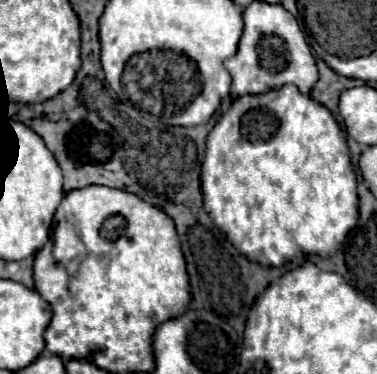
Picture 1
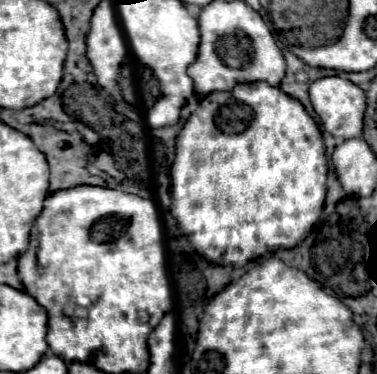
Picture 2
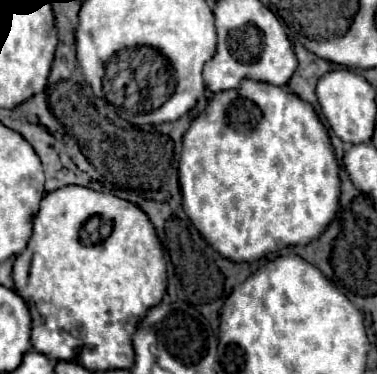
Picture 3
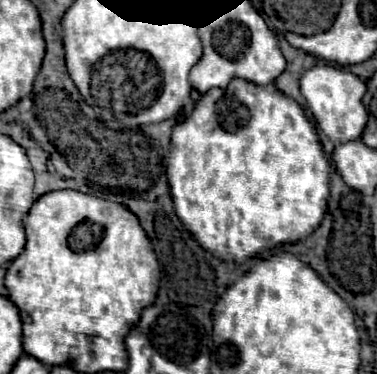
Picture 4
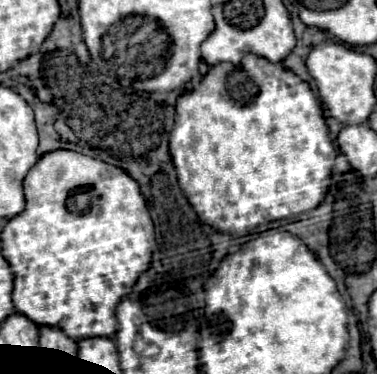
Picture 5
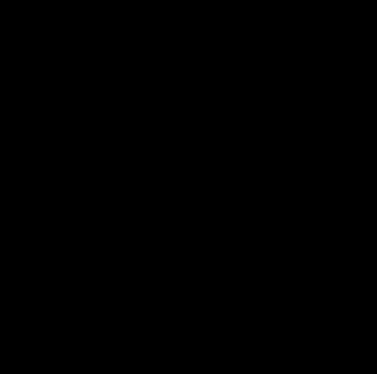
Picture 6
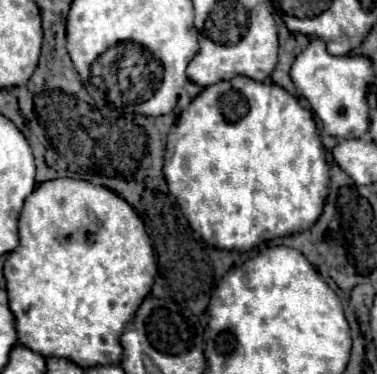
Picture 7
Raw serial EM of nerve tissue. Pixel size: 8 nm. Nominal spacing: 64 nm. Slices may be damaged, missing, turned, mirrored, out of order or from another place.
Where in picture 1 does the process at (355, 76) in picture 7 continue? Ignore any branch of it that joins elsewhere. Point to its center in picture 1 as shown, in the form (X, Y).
(365, 110)

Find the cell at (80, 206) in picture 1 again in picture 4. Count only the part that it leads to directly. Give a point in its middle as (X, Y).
(87, 271)

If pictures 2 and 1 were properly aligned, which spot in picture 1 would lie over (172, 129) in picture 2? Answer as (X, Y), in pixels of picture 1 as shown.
(203, 128)

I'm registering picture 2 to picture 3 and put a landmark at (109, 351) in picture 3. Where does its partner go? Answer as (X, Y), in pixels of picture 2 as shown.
(124, 353)

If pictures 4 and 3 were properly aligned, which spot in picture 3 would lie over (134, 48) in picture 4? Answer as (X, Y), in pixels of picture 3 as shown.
(148, 44)

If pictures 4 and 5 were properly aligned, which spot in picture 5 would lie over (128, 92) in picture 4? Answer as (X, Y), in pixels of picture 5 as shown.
(137, 60)

